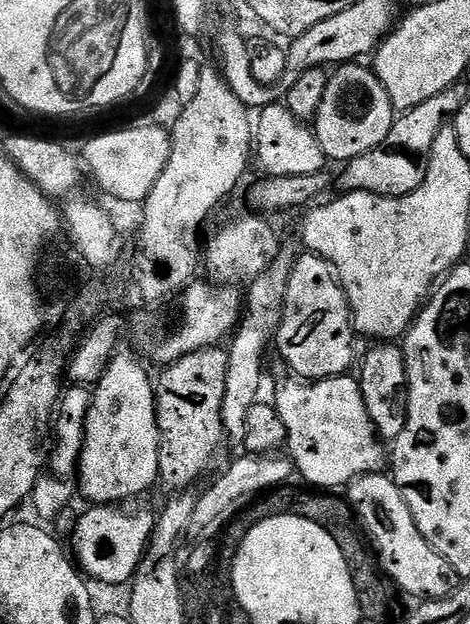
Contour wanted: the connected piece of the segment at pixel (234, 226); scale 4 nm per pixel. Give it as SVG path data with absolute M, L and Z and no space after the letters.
M262 214L238 216L230 220L204 248L204 268L210 271L209 279L222 286L246 286L257 279L278 257L280 245L274 228Z

